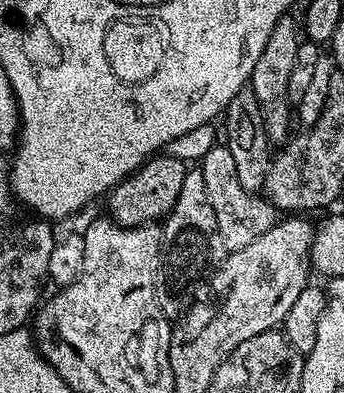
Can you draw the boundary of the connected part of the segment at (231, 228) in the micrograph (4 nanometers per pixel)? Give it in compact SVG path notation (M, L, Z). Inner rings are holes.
M228 145L211 147L202 156L199 169L203 176L203 184L207 184L207 196L211 200L211 208L215 208L217 237L226 251L247 248L251 240L259 240L263 232L267 232L279 221L279 211L268 197L260 193L252 194L241 187L239 178L235 174L235 160L231 157Z

